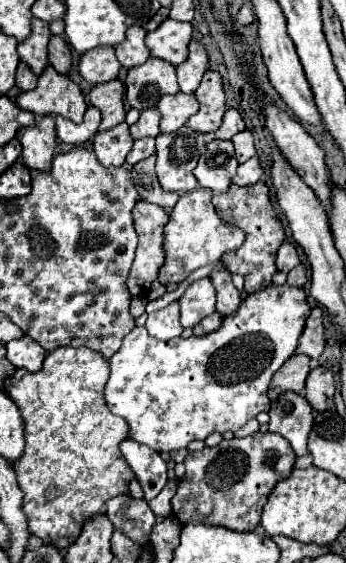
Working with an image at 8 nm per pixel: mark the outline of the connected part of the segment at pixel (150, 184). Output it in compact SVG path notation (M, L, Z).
M150 155L148 159L136 163L132 167L132 183L136 185L136 189L144 201L156 203L156 205L164 207L164 211L170 213L180 195L178 193L166 193L160 189L156 173L154 173L154 163L156 163L156 155Z

